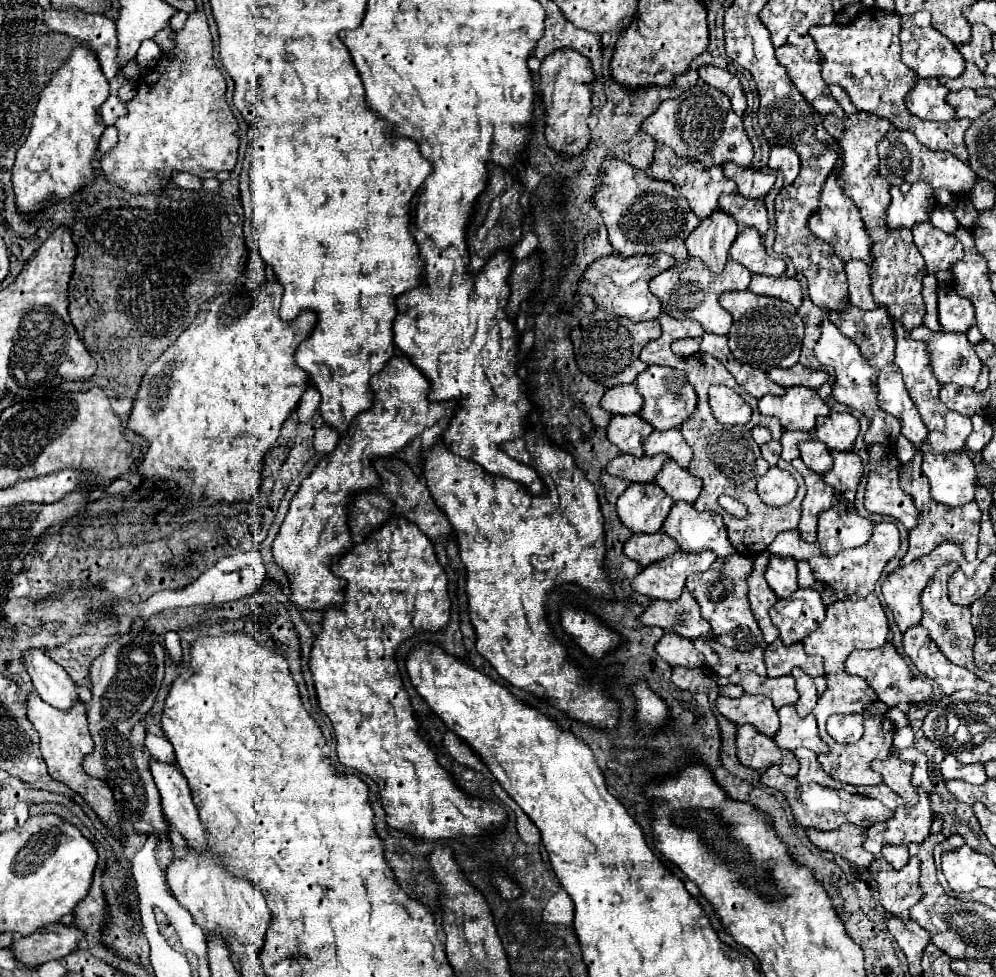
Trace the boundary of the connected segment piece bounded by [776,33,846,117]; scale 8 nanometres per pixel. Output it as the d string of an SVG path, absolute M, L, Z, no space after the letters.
M790 33L786 45L776 49L776 59L786 67L788 77L796 85L796 89L814 105L814 109L822 117L846 117L844 109L830 95L828 85L824 85L824 79L820 77L820 61L814 53L814 47L816 45L810 35Z

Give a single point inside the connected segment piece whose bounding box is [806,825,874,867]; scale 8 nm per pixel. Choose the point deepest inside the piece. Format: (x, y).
(847, 841)

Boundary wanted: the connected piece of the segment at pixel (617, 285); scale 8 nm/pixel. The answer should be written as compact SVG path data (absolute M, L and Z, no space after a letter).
M666 253L658 255L636 255L636 257L620 257L620 255L608 255L602 259L596 259L588 269L584 271L580 283L578 283L578 293L590 295L598 309L604 309L616 317L628 317L630 321L652 321L660 315L660 301L654 297L648 289L648 283L652 277L658 273L666 271L672 267L676 259Z

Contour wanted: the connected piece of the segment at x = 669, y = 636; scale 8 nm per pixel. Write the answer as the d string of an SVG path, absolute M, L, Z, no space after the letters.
M664 633L656 645L656 653L672 667L700 667L704 665L704 655L696 651L690 639L684 639L676 633Z

